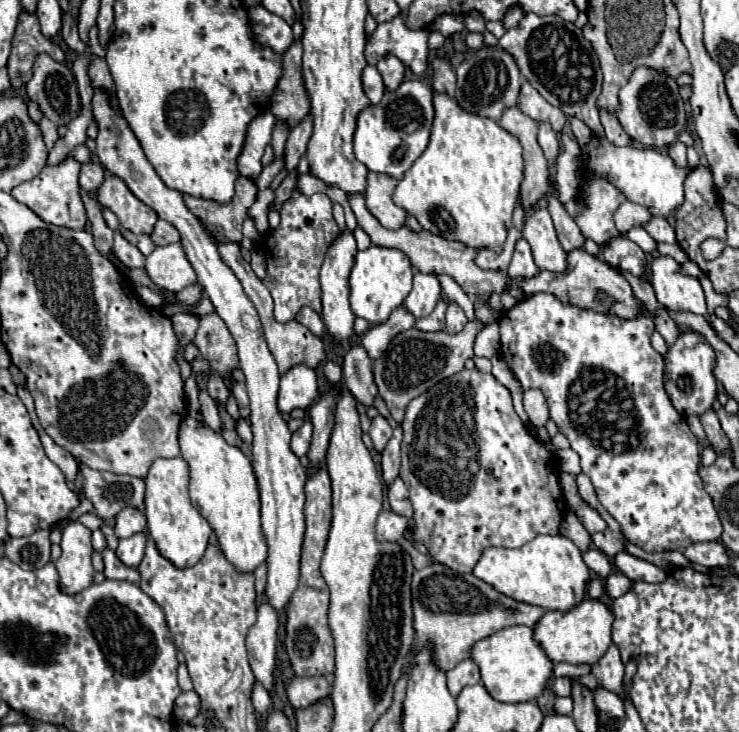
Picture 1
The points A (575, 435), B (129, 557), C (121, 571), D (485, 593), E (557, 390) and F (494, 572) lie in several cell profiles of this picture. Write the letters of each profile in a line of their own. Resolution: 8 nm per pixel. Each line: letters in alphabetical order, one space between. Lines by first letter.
A E
B
C
D
F

